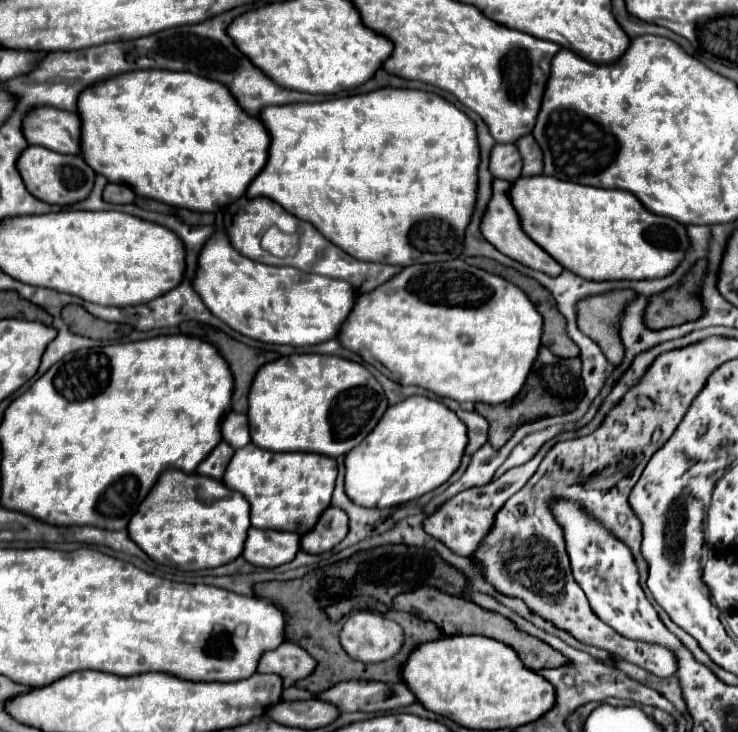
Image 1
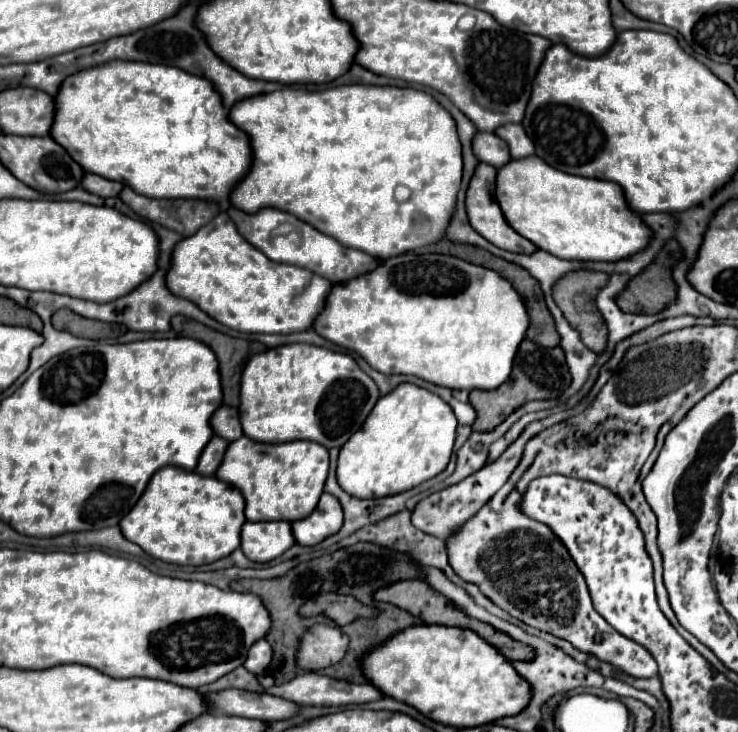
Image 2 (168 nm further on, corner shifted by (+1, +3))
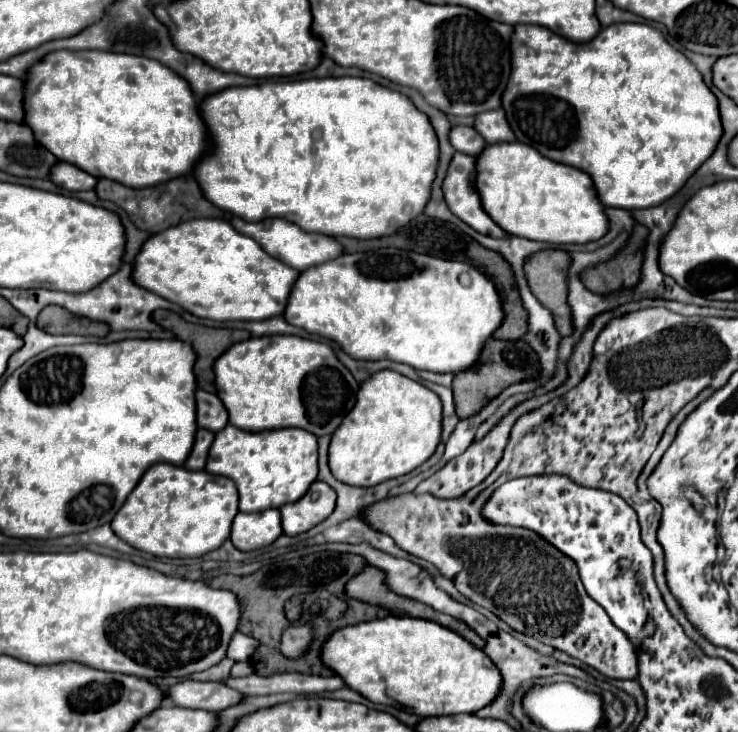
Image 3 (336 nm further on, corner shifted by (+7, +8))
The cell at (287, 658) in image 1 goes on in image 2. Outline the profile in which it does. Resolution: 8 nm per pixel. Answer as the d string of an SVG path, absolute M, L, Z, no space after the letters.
M260 640L250 648L248 658L244 662L244 668L254 674L262 674L268 668L270 660L272 660L272 646L266 640Z

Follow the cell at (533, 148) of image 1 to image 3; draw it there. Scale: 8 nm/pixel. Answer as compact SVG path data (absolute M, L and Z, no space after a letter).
M492 109L492 111L478 113L474 117L474 129L484 137L486 143L514 141L514 133L512 133L502 109Z

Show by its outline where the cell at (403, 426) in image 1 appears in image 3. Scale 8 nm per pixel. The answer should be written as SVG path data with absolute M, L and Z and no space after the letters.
M378 371L360 383L354 409L330 439L330 469L348 485L378 485L422 465L438 443L440 399L436 393L396 371Z

